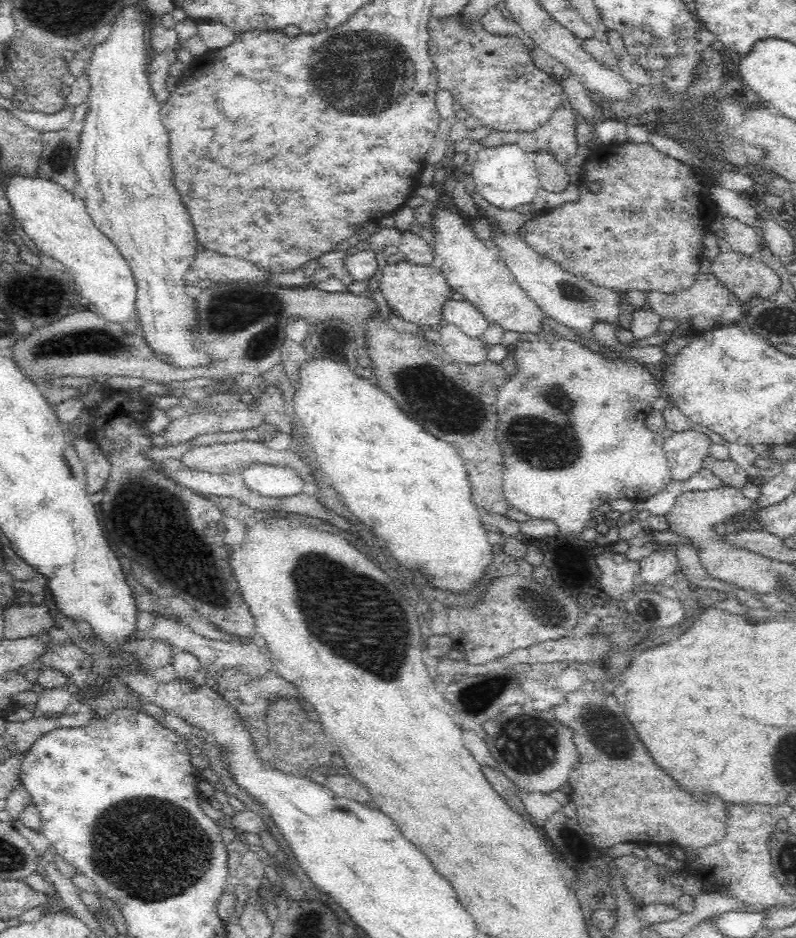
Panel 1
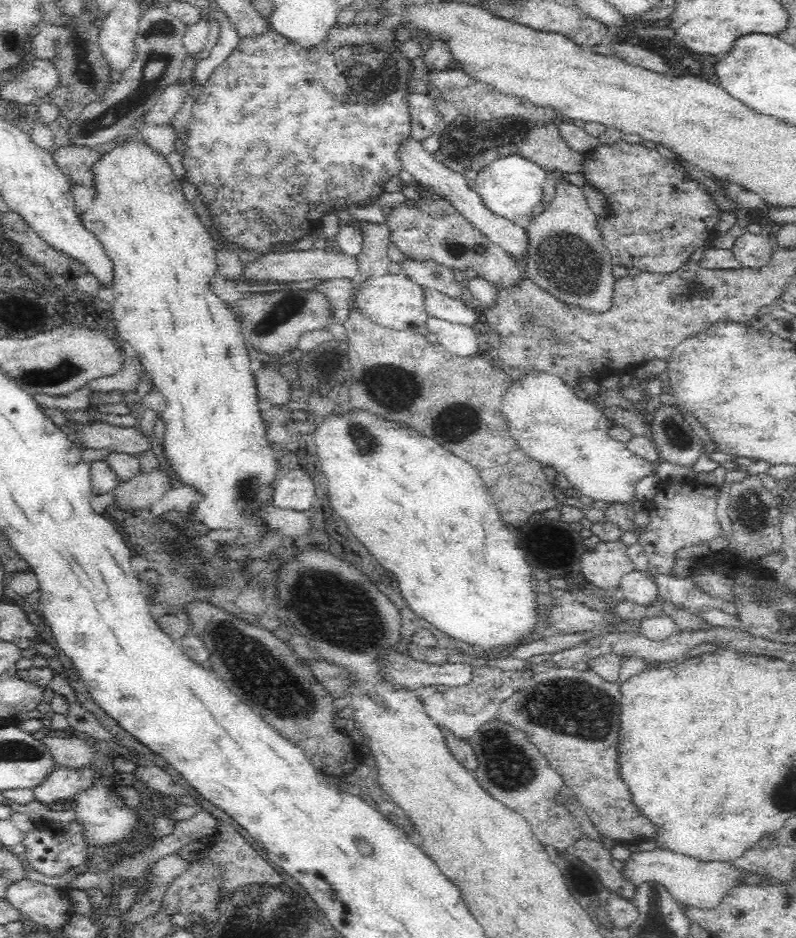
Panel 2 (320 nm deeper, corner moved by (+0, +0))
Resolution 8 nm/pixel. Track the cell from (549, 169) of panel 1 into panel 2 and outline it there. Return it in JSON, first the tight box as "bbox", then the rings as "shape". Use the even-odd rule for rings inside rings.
{"bbox":[524,180,616,313],"shape":[[[566,180],[558,181],[550,205],[542,214],[532,216],[526,228],[530,248],[524,268],[526,278],[556,298],[603,313],[611,307],[616,280],[609,252],[597,234],[596,218],[580,187]]]}

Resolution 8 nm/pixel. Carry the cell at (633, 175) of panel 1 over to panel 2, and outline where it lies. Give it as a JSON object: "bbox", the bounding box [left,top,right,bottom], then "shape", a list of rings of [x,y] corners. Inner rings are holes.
{"bbox":[581,141,720,276],"shape":[[[624,141],[598,145],[584,154],[581,173],[588,183],[600,189],[605,196],[608,212],[606,216],[597,216],[595,225],[601,243],[609,252],[613,267],[621,266],[628,270],[634,268],[638,272],[668,276],[682,268],[692,252],[703,248],[720,218],[720,208],[706,192],[706,188],[700,182],[686,178],[688,174],[684,174],[684,168],[677,160],[666,160],[655,148]]]}

